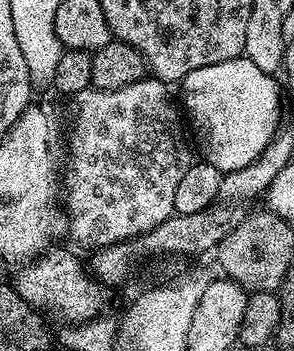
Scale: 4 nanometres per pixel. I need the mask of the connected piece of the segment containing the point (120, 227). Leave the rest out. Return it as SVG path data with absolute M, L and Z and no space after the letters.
M145 79L130 83L130 87L118 87L118 91L90 88L85 93L75 94L72 154L66 157L62 185L66 193L68 189L68 233L78 244L85 245L88 251L105 249L108 245L130 241L133 237L154 231L176 213L174 194L182 175L186 175L194 163L194 156L184 138L186 125L181 110L177 102L175 105L168 98L168 89L165 82Z

